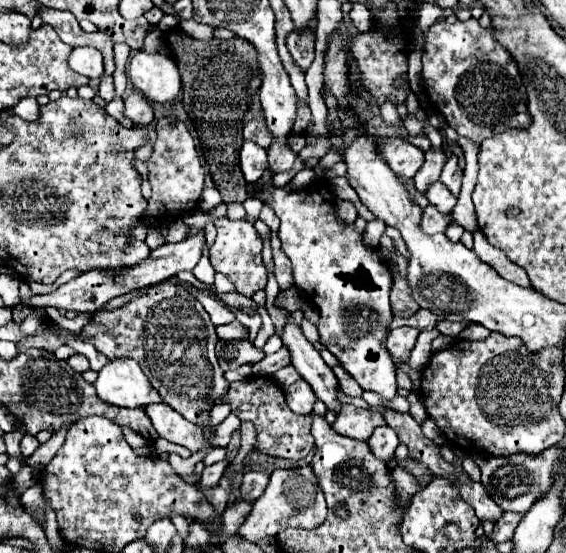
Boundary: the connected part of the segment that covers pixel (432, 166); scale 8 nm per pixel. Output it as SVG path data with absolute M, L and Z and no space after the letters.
M426 151L426 161L424 161L424 167L416 173L414 177L414 185L416 189L426 195L430 183L438 181L440 179L440 171L442 171L442 165L446 163L446 155L444 151Z

